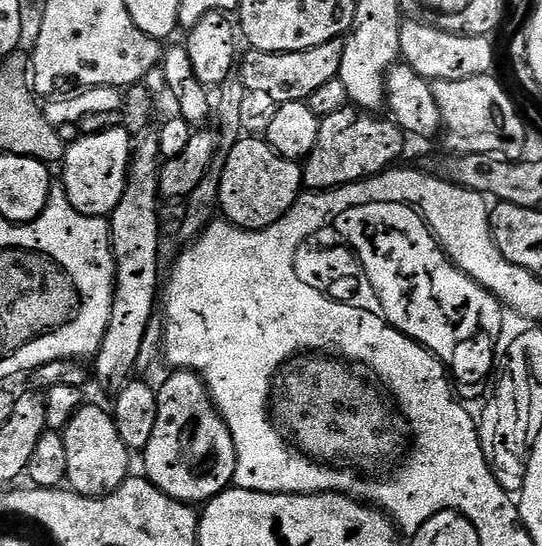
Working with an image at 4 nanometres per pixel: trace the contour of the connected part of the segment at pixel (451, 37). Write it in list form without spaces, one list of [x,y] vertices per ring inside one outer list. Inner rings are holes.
[[[404,22],[401,27],[399,54],[422,79],[461,81],[465,77],[490,75],[495,63],[495,47],[490,38],[481,35],[461,35],[458,31],[442,31],[430,23]]]

